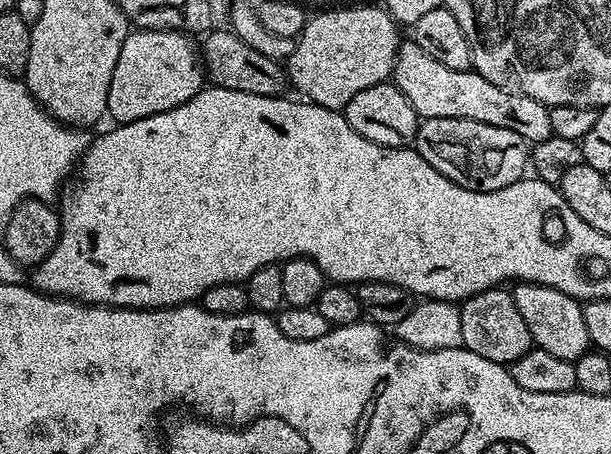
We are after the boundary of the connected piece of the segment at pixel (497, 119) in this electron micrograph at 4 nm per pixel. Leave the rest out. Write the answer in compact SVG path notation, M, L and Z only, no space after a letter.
M412 41L402 42L398 49L391 82L408 97L421 119L455 117L467 121L483 121L483 125L495 125L499 129L511 129L519 133L519 137L523 137L530 145L548 139L553 134L549 108L535 101L535 97L491 85L487 77L472 69L447 69L447 65L439 65L435 57L427 57L427 53L423 53L423 49L419 49L419 45Z

